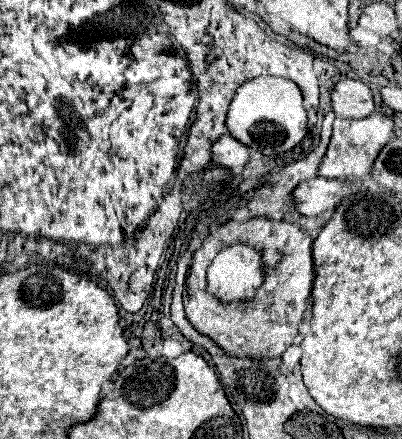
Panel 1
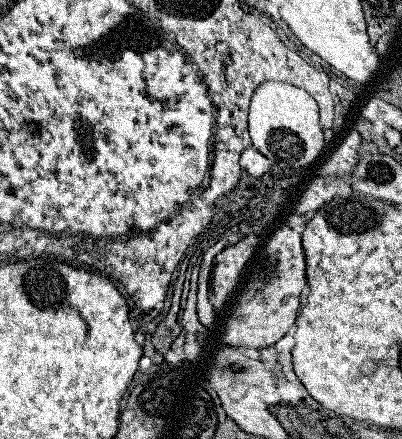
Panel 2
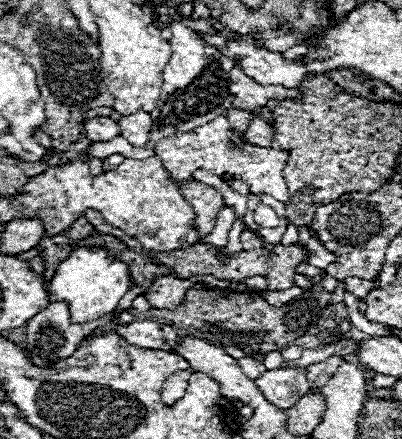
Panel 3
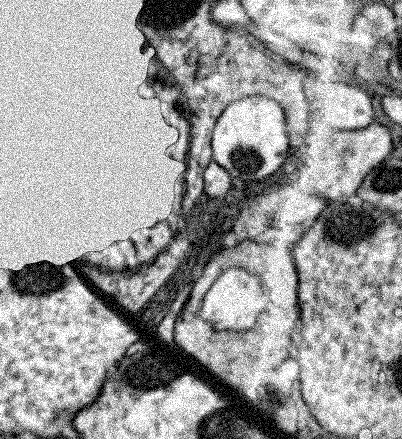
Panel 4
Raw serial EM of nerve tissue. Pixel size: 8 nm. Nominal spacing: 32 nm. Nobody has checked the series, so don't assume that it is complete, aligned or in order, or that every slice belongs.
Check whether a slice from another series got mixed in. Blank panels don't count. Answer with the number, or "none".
3

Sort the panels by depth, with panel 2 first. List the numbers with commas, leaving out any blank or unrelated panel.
2, 1, 4

